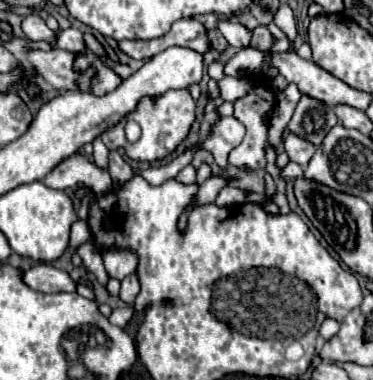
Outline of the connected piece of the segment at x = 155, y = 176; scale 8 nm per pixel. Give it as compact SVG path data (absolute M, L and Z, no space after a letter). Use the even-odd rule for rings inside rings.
M186 151L184 155L176 157L172 163L162 165L162 167L150 167L150 169L142 171L140 175L142 175L150 185L160 185L160 183L164 183L164 181L168 181L168 179L174 179L176 173L192 161L192 155L194 155L194 151Z

